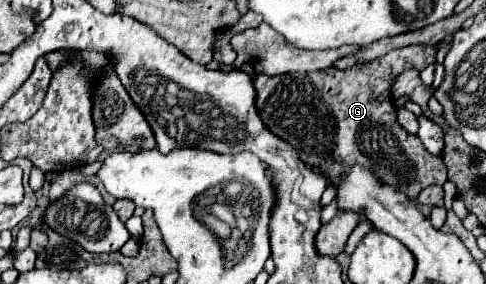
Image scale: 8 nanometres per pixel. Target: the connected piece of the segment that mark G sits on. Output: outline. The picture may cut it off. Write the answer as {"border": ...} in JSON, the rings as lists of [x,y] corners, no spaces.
{"border":[[[436,44],[434,46],[406,46],[400,50],[392,50],[386,56],[372,60],[372,62],[358,62],[352,68],[346,68],[344,72],[338,68],[328,68],[328,76],[324,70],[308,72],[308,74],[282,74],[282,76],[258,76],[254,80],[256,88],[256,110],[264,122],[264,126],[276,134],[278,138],[286,140],[290,146],[294,146],[300,154],[300,158],[324,172],[328,172],[332,178],[342,172],[342,168],[348,168],[350,164],[362,164],[370,168],[384,184],[398,184],[402,192],[410,198],[418,198],[418,194],[432,184],[444,184],[446,182],[446,166],[442,158],[432,156],[420,142],[418,136],[408,134],[396,120],[396,106],[392,102],[392,84],[398,74],[402,74],[408,68],[414,68],[422,72],[426,66],[436,62]]]}

